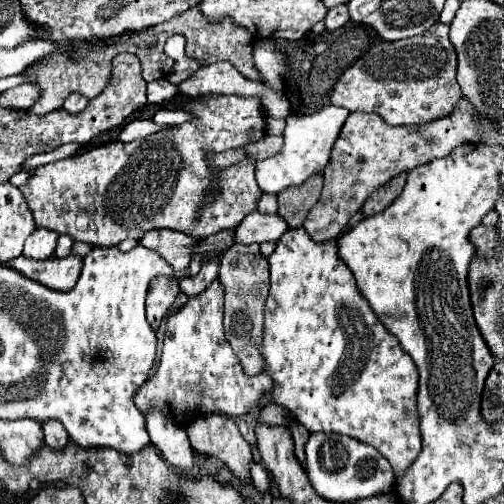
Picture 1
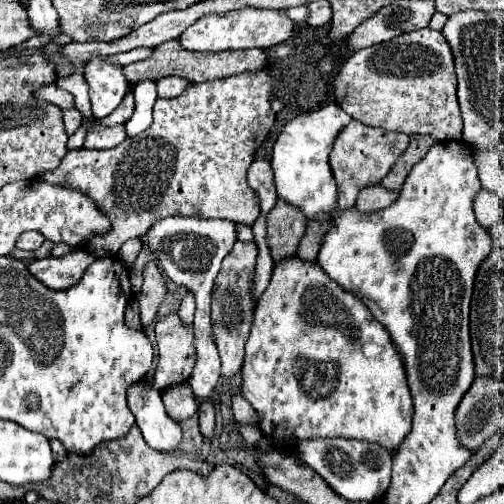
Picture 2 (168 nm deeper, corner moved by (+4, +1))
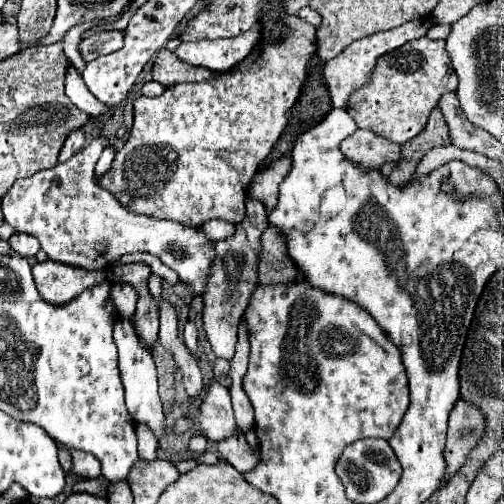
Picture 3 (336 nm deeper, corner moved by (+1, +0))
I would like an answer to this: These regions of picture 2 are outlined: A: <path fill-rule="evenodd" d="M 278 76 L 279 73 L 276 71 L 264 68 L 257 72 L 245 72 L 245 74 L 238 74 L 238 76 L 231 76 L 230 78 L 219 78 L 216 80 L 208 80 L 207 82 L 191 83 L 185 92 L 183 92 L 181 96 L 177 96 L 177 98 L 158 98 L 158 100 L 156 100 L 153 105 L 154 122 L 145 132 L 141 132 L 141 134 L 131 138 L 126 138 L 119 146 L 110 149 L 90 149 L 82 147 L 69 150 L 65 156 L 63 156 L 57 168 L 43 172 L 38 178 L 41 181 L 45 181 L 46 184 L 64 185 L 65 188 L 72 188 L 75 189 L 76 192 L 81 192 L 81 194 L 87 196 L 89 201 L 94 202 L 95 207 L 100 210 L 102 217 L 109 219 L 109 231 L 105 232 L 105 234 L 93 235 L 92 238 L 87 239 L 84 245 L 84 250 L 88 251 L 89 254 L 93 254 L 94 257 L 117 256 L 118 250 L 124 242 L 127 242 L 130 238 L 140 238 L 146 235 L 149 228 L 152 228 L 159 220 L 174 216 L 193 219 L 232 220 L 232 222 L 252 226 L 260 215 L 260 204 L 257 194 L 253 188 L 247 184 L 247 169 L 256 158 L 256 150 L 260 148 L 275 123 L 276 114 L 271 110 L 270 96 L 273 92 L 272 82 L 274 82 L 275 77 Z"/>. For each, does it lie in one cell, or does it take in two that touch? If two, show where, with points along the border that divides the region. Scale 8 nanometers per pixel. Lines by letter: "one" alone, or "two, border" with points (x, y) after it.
A: one

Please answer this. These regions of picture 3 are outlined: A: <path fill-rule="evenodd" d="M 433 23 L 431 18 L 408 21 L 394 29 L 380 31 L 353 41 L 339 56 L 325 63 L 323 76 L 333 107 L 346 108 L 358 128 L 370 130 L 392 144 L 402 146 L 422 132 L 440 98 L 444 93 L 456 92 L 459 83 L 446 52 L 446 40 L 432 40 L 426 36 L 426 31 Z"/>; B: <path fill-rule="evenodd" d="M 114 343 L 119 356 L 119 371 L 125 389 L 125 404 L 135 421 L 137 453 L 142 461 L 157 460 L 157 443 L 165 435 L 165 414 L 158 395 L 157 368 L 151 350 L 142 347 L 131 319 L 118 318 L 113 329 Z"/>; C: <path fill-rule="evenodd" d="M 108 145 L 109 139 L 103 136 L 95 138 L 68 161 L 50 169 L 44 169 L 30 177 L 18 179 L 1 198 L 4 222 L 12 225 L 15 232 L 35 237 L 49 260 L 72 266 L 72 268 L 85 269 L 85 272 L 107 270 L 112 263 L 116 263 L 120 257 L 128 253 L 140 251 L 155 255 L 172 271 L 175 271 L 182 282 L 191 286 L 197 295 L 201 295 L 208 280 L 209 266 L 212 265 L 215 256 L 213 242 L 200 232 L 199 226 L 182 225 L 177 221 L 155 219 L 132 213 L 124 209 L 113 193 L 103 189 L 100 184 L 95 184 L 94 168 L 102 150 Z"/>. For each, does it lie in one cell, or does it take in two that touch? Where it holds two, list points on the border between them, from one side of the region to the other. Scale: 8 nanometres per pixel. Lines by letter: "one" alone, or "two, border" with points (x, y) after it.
A: two, border (425, 36), (386, 52), (376, 62), (369, 82), (349, 97), (346, 108)
B: two, border (135, 424), (144, 423), (158, 440)
C: one

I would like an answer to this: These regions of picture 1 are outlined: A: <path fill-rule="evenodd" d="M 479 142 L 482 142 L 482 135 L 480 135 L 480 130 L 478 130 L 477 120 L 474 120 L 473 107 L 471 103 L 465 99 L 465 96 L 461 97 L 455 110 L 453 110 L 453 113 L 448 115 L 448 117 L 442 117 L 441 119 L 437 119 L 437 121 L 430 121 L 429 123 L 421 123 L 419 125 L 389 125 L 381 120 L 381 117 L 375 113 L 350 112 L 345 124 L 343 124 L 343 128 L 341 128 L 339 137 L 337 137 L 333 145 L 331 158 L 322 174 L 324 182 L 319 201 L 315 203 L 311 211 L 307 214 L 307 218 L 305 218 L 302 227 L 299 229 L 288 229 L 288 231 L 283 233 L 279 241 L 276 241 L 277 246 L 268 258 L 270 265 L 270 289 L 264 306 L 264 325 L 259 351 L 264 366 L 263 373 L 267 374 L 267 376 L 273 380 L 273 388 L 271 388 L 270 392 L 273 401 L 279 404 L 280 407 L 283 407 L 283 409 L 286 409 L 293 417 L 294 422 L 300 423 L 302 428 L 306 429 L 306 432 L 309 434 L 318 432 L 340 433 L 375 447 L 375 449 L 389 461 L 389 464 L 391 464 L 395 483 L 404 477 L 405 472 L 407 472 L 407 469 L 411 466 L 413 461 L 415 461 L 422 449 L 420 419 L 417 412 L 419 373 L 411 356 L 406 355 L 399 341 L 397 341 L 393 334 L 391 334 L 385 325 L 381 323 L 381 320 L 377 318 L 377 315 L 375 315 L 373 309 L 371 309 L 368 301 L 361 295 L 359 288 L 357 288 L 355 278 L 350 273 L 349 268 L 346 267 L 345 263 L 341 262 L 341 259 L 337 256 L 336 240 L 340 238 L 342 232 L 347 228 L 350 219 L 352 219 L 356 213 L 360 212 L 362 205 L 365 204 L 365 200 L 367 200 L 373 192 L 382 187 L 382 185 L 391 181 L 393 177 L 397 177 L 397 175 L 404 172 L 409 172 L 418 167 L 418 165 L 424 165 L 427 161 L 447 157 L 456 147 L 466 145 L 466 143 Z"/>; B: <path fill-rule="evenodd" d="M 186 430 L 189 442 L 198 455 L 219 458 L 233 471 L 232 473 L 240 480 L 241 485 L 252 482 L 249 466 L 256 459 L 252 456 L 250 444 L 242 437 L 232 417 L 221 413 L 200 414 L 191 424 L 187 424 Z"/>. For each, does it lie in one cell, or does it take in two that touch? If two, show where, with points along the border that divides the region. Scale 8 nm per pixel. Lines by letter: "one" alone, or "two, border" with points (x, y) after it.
A: two, border (302, 226), (307, 234), (316, 242), (335, 240)
B: one

